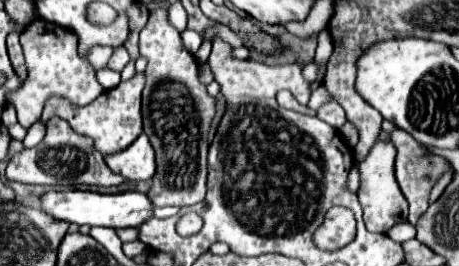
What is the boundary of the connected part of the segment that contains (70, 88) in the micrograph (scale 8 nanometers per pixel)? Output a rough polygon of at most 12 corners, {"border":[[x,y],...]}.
{"border":[[38,18],[20,34],[20,124],[50,94],[86,106],[104,92],[76,34]]}

